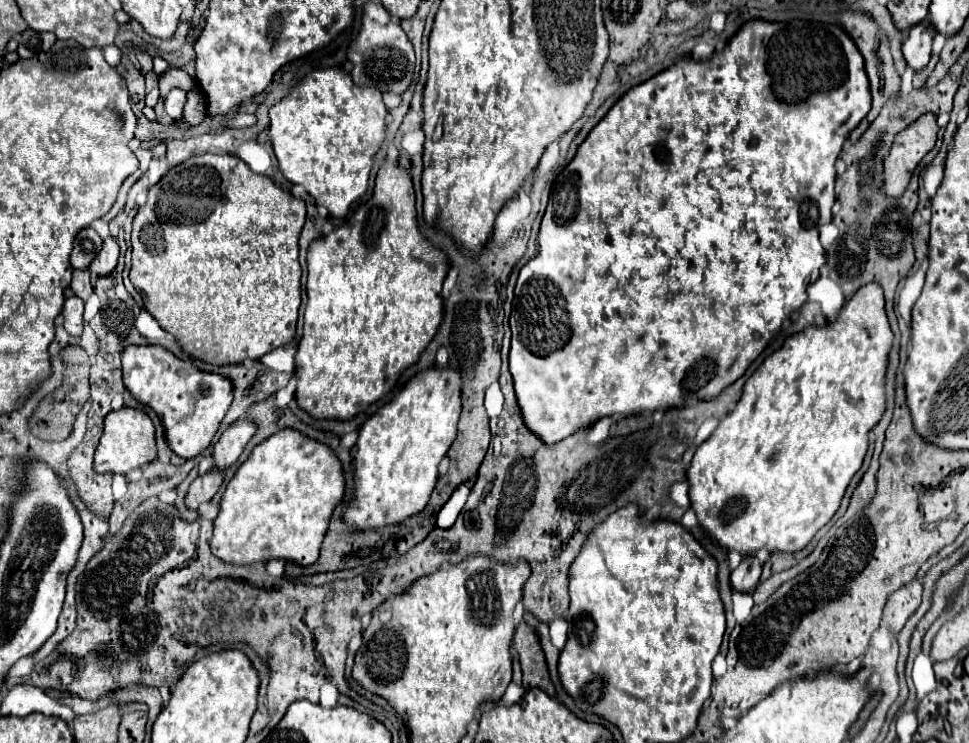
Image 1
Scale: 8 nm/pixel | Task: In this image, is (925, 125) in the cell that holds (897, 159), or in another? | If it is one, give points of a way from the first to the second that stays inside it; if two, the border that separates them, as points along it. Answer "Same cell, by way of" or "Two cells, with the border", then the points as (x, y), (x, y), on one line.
Same cell, by way of (923, 143)

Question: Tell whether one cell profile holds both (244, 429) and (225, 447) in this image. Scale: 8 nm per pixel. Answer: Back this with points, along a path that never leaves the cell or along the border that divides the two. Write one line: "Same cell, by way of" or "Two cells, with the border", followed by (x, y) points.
Same cell, by way of (225, 445)

